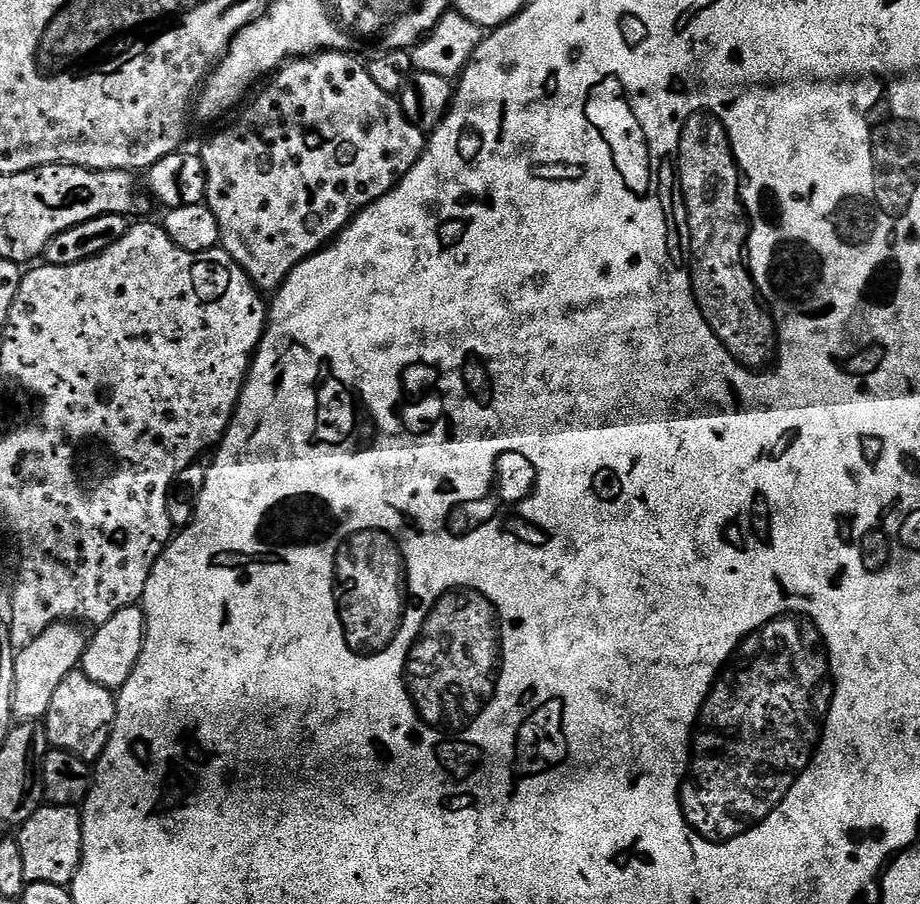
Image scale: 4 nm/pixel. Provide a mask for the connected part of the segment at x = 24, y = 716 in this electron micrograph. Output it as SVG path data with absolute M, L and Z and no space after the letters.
M72 622L51 624L28 647L19 649L15 660L15 682L12 687L14 700L12 706L13 717L17 721L36 722L48 712L48 688L61 685L63 678L81 667L86 643L85 629Z

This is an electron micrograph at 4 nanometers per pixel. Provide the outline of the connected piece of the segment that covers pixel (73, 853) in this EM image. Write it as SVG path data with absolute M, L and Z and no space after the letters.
M67 804L41 806L25 824L19 825L18 839L22 850L22 863L29 884L71 885L76 877L82 854L81 813Z

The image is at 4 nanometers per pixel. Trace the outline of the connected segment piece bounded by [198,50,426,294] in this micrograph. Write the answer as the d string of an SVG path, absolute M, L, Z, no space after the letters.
M325 50L319 55L301 56L289 60L276 69L274 75L267 81L268 89L265 92L257 91L251 97L252 105L237 118L233 124L225 126L221 132L216 132L204 144L204 149L199 149L198 155L202 158L206 170L208 195L206 205L217 219L217 228L220 231L219 247L223 248L244 273L252 279L253 284L261 293L272 294L283 284L288 275L298 265L310 257L329 242L336 239L340 232L357 216L366 206L378 202L392 188L395 188L409 170L418 163L424 152L426 143L425 133L418 131L400 109L400 102L396 96L386 94L386 90L376 85L374 78L370 78L363 63L356 61L355 55L347 52L333 52Z

